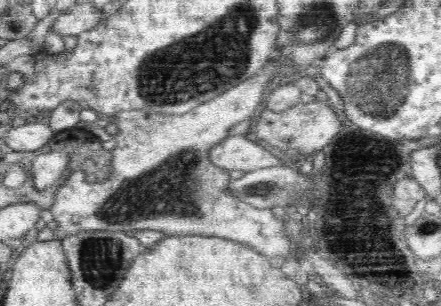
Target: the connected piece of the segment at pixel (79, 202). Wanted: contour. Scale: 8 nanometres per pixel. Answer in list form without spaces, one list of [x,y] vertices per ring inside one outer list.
[[[267,61],[265,66],[261,66],[261,70],[254,75],[251,75],[251,77],[246,79],[245,82],[239,83],[238,86],[233,86],[233,88],[229,91],[223,92],[223,94],[219,93],[215,98],[213,98],[213,100],[201,103],[197,106],[197,108],[193,108],[193,110],[187,111],[182,115],[169,115],[167,113],[153,113],[142,110],[130,110],[115,114],[112,118],[117,125],[118,132],[114,136],[116,145],[110,150],[111,172],[107,178],[103,178],[103,180],[99,180],[99,182],[88,182],[87,174],[82,169],[74,170],[69,173],[67,179],[65,179],[65,183],[61,185],[54,194],[55,200],[50,208],[51,214],[53,214],[53,240],[63,240],[63,238],[67,238],[69,235],[79,234],[79,232],[83,232],[83,230],[108,229],[109,231],[125,232],[128,234],[136,230],[160,230],[167,235],[199,235],[219,237],[227,241],[235,241],[241,243],[242,245],[253,247],[253,249],[259,252],[259,254],[266,256],[268,259],[275,256],[284,256],[286,259],[293,257],[294,250],[296,249],[294,239],[292,239],[292,235],[290,235],[287,231],[286,222],[281,221],[281,219],[277,219],[270,208],[260,209],[241,201],[241,199],[237,197],[231,189],[229,189],[229,186],[231,186],[229,171],[217,166],[209,157],[209,152],[213,149],[213,146],[215,146],[218,142],[224,141],[229,136],[227,132],[232,126],[239,124],[239,122],[243,122],[243,120],[254,118],[257,115],[255,108],[260,108],[259,104],[263,104],[263,100],[261,100],[261,98],[265,96],[265,94],[263,94],[263,90],[265,90],[265,86],[269,84],[269,80],[273,78],[273,74],[275,74],[275,70],[277,70],[279,66],[281,66],[281,64],[277,64],[277,66],[275,66],[275,62]]]

